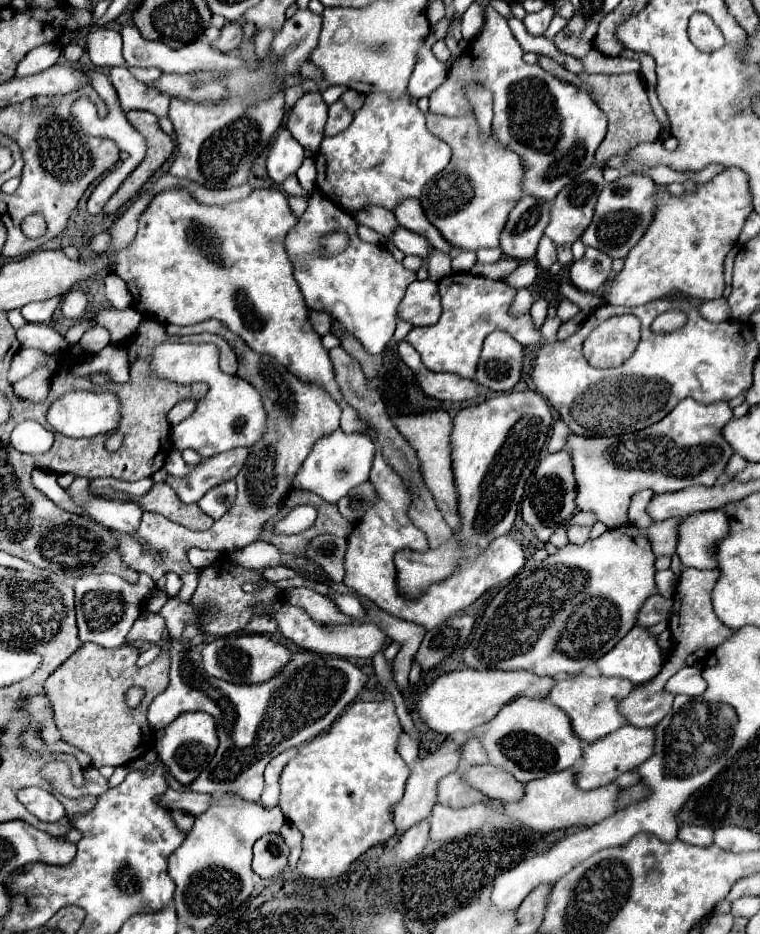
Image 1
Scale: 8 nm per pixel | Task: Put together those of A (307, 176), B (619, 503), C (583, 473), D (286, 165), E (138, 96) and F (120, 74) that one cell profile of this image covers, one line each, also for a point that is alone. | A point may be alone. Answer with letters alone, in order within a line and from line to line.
A
B C
D
E F

